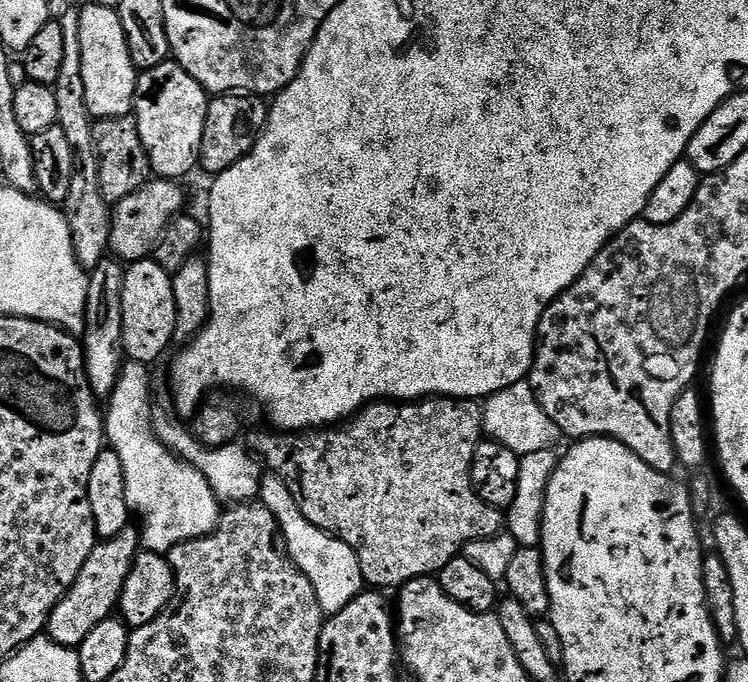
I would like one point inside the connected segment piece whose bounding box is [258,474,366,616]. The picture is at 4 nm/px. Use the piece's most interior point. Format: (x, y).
(334, 571)

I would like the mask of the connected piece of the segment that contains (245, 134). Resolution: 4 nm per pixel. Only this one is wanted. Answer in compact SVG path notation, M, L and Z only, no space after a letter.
M216 94L209 99L199 167L211 174L230 170L258 142L268 124L269 105L255 94Z

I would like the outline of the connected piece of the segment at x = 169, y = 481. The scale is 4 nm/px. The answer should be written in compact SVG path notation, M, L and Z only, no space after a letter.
M125 363L116 389L107 401L108 408L106 404L106 440L111 451L122 458L126 502L135 515L136 512L140 515L143 551L167 554L182 542L209 536L220 521L222 501L216 497L210 482L206 482L201 472L173 455L152 431L148 412L152 384L148 381L148 372L145 365Z

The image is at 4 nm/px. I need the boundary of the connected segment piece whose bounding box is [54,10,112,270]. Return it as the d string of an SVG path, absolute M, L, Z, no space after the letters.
M69 10L59 17L62 35L66 38L62 70L58 82L54 85L54 99L58 101L56 123L70 141L70 150L74 150L74 170L70 178L70 194L66 194L62 211L70 226L70 242L74 246L76 261L86 270L97 268L109 255L110 226L112 208L102 198L98 182L98 158L96 157L96 139L92 133L94 118L86 106L86 85L82 83L82 42L80 41L79 11Z

